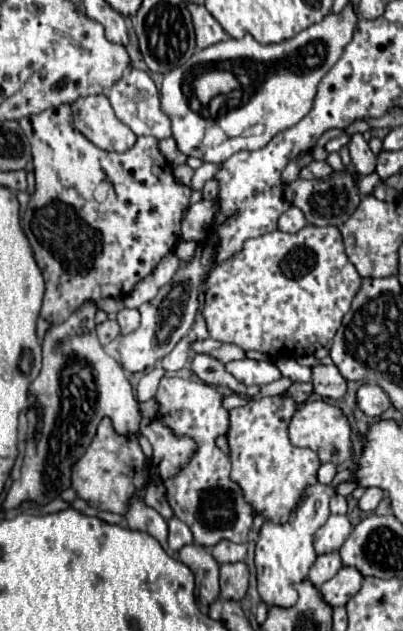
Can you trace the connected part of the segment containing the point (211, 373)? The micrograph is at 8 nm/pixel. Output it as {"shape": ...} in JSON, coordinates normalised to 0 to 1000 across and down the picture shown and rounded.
{"shape":[[[484,563],[474,569],[474,588],[519,610],[563,613],[578,623],[608,623],[613,610],[598,610],[573,591],[558,591],[558,582],[548,572],[519,566],[519,563]]]}

